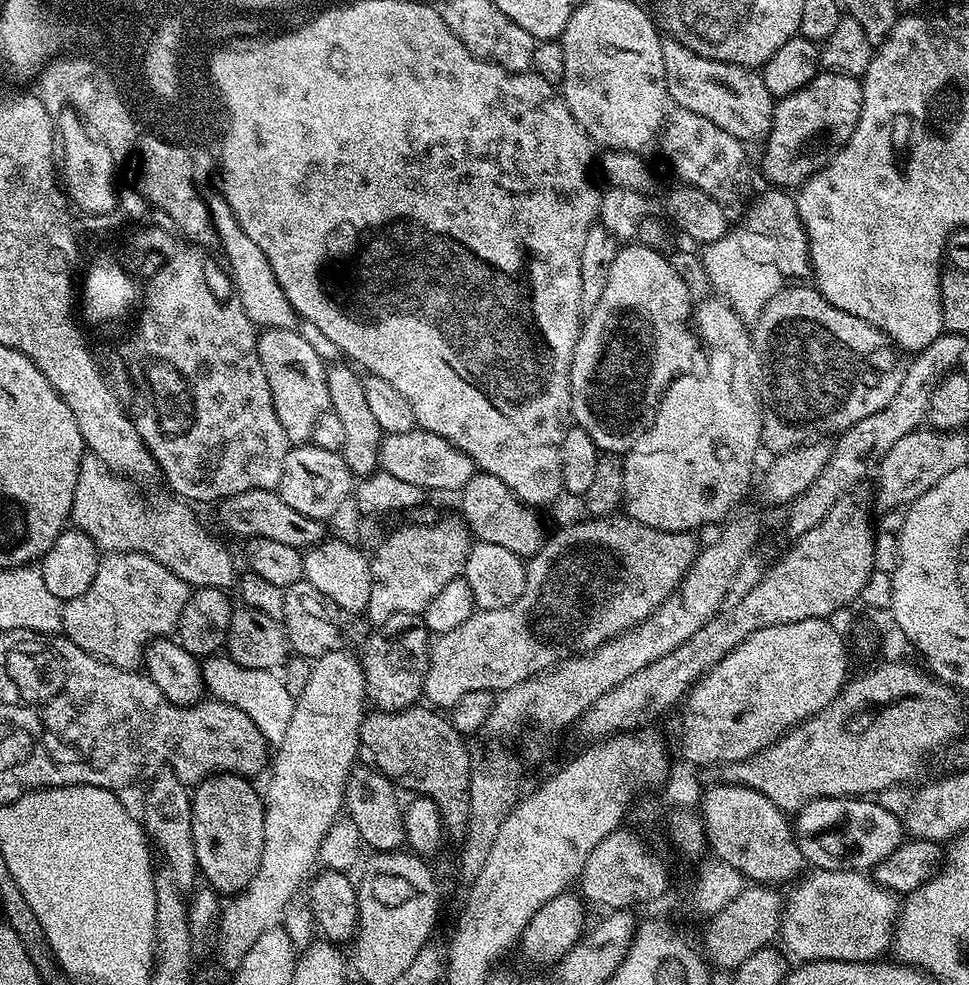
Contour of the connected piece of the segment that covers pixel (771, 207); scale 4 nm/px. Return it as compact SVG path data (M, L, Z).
M769 187L769 192L764 192L744 212L740 225L734 231L734 238L740 244L740 249L750 258L758 262L766 262L766 266L774 266L779 270L781 277L808 276L810 272L810 261L808 258L808 236L800 225L800 215L796 210L796 202L793 193L781 190L779 187Z

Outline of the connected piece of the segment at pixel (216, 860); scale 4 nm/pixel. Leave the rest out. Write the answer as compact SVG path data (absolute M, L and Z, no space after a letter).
M221 774L210 776L195 785L192 797L192 841L199 875L206 879L207 887L219 892L221 897L231 898L243 892L260 868L264 849L264 801L261 793L251 788L243 776Z

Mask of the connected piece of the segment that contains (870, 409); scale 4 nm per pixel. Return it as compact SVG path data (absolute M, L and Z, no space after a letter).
M809 286L809 288L785 287L777 296L770 298L770 302L762 310L760 317L755 320L750 335L759 371L760 368L764 371L764 380L768 383L768 393L765 391L762 396L760 442L765 449L768 447L772 454L789 452L790 449L796 448L800 444L806 444L817 438L824 438L832 434L828 432L839 434L846 431L850 426L854 426L854 422L862 422L862 418L870 418L870 414L882 410L886 406L886 402L890 402L890 398L894 398L894 390L898 390L898 386L904 377L902 360L900 364L901 353L897 351L885 332L846 310L838 310L838 306L831 304L823 294L812 286Z

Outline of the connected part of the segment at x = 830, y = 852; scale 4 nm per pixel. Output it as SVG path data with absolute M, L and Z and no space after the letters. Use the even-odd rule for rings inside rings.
M825 798L809 800L794 816L794 835L796 845L802 850L805 861L813 869L825 872L845 870L871 870L882 858L891 854L905 839L906 832L902 820L888 808L875 804L872 798Z

